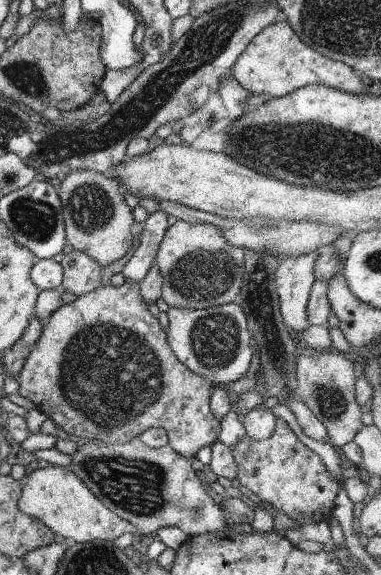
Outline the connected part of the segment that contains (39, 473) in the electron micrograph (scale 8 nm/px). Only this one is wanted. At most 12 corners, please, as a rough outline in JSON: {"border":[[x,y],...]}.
{"border":[[70,469],[26,477],[18,511],[74,543],[112,543],[132,525]]}

